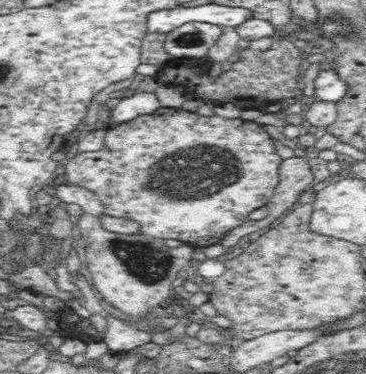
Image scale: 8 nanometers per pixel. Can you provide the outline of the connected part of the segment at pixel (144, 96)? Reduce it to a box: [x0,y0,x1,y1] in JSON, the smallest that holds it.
[98,92,161,128]

